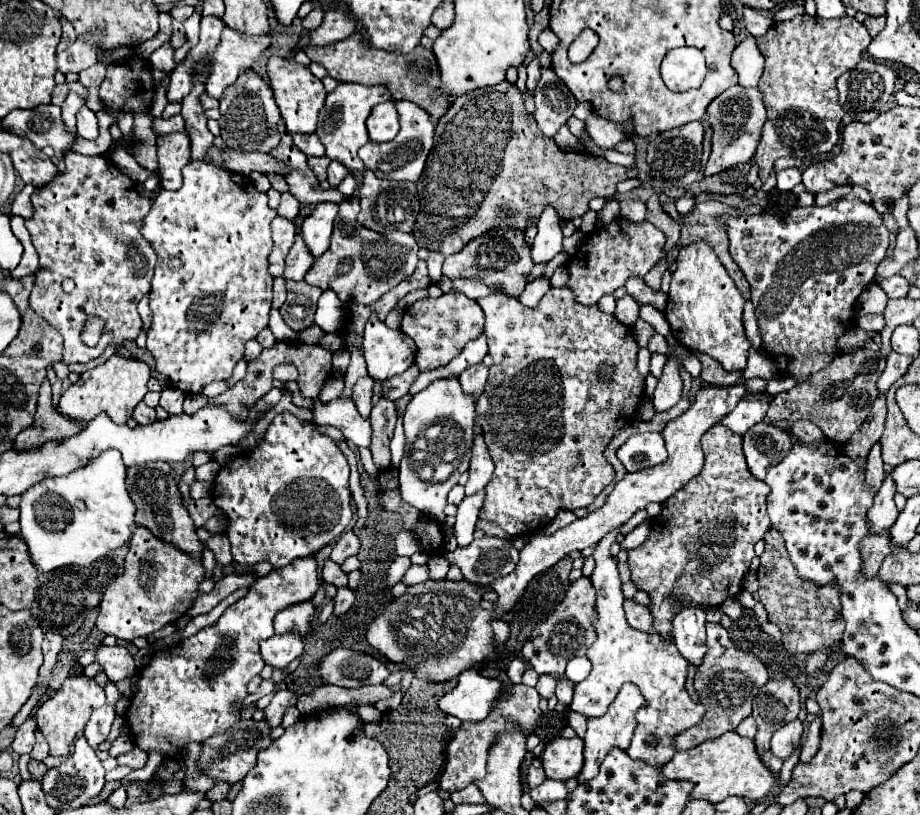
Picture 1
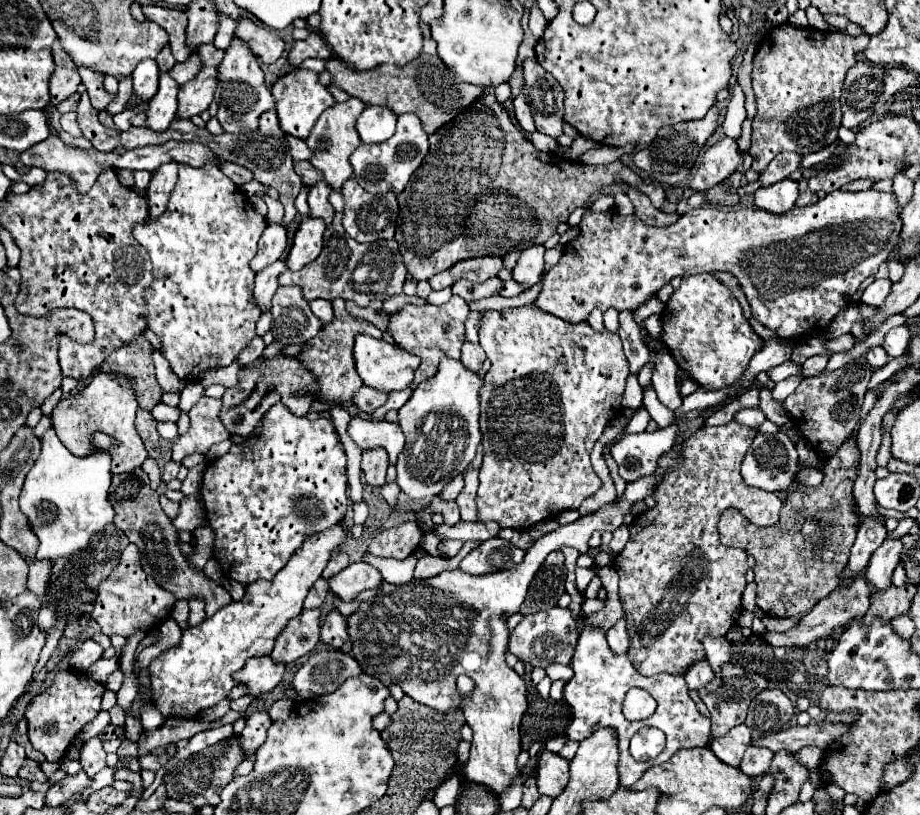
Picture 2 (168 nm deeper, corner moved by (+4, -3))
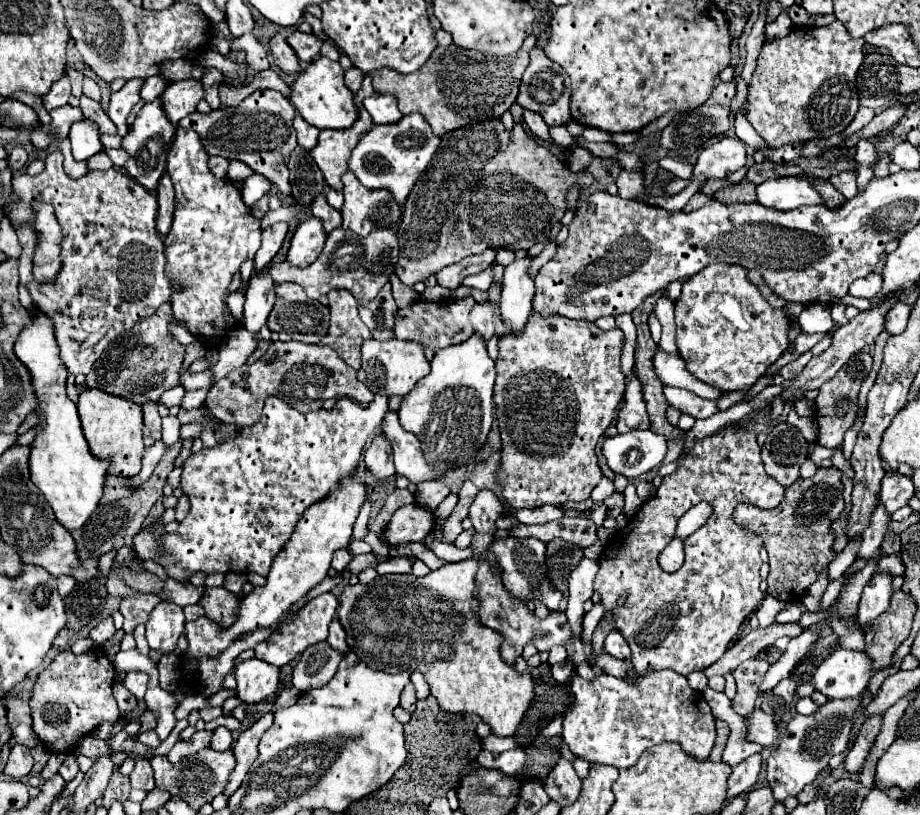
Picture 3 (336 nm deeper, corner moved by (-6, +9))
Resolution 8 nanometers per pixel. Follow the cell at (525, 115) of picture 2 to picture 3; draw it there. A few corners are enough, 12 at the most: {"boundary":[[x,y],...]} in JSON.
{"boundary":[[524,109],[524,121],[534,135],[552,141],[540,113]]}

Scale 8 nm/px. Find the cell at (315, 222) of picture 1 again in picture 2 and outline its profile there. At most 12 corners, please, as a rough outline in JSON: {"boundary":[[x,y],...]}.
{"boundary":[[302,219],[286,257],[290,271],[320,255],[326,225]]}

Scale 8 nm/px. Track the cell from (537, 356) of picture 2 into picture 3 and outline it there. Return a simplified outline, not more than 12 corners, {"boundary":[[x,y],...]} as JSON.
{"boundary":[[536,311],[500,337],[496,483],[578,503],[624,333]]}

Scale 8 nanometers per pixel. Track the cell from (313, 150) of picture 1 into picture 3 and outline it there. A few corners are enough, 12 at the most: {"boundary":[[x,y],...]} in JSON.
{"boundary":[[300,115],[294,119],[298,145],[316,147],[320,129],[308,125]]}

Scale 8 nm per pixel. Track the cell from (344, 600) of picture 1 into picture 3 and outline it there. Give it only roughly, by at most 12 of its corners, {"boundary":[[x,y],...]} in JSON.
{"boundary":[[340,619],[330,623],[326,639],[334,649],[348,653],[346,631]]}

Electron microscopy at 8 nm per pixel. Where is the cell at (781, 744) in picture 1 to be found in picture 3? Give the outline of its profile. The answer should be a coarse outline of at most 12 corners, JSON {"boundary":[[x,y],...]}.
{"boundary":[[762,755],[732,769],[728,791],[746,793],[758,781]]}

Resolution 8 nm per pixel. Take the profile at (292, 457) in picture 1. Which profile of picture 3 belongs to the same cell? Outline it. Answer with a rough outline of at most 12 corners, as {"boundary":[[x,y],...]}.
{"boundary":[[390,397],[256,425],[186,459],[176,581],[258,573],[354,475]]}

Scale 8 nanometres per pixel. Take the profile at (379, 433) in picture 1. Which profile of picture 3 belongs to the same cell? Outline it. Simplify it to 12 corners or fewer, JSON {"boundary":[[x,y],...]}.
{"boundary":[[376,437],[364,453],[364,463],[378,479],[396,475],[392,445]]}

